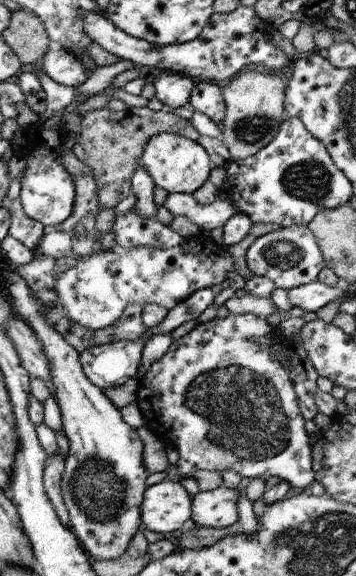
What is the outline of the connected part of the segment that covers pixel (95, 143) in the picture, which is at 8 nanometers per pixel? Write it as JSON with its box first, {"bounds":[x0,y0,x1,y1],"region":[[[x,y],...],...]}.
{"bounds":[66,106,202,211],"region":[[[147,106],[140,108],[127,107],[127,109],[124,109],[122,112],[112,112],[108,108],[93,110],[82,117],[80,128],[76,133],[69,130],[66,131],[66,133],[69,138],[74,138],[77,134],[80,136],[80,140],[74,143],[72,149],[78,160],[86,164],[86,166],[91,167],[94,172],[99,188],[100,211],[102,211],[102,209],[115,208],[121,201],[130,197],[131,180],[134,176],[134,171],[136,171],[136,167],[140,165],[144,147],[150,137],[158,133],[176,133],[177,135],[182,135],[183,137],[188,137],[188,139],[196,141],[202,137],[202,135],[196,131],[196,127],[193,127],[190,120],[184,117],[178,117],[178,115],[171,113],[170,109],[167,108],[160,111],[152,111],[152,109],[148,109]]]}

